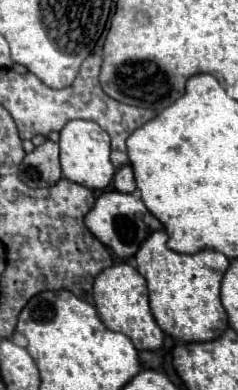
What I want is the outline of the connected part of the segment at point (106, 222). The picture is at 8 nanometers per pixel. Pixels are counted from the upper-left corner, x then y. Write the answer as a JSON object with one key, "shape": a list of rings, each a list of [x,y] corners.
{"shape":[[[114,189],[100,193],[94,207],[86,213],[84,225],[90,229],[90,233],[100,243],[110,247],[122,259],[132,257],[136,253],[136,249],[140,247],[140,241],[144,241],[144,237],[148,237],[148,233],[162,229],[162,223],[146,209],[146,205],[142,203],[142,199],[138,195],[120,193],[120,191],[114,191]]]}

